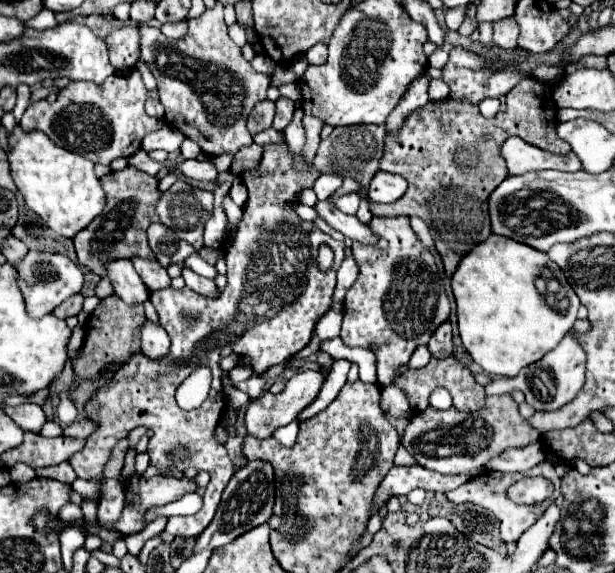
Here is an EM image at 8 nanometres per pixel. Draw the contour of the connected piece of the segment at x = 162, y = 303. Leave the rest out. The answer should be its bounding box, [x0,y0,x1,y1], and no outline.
[70,116,346,538]

